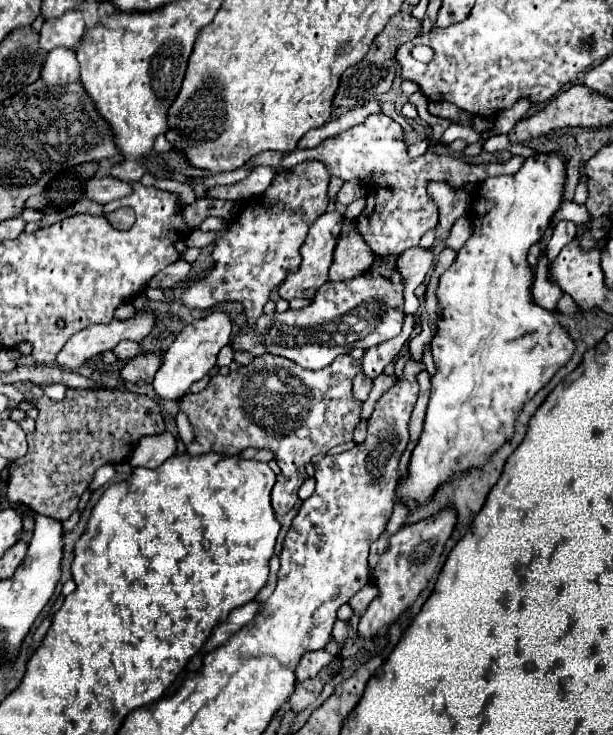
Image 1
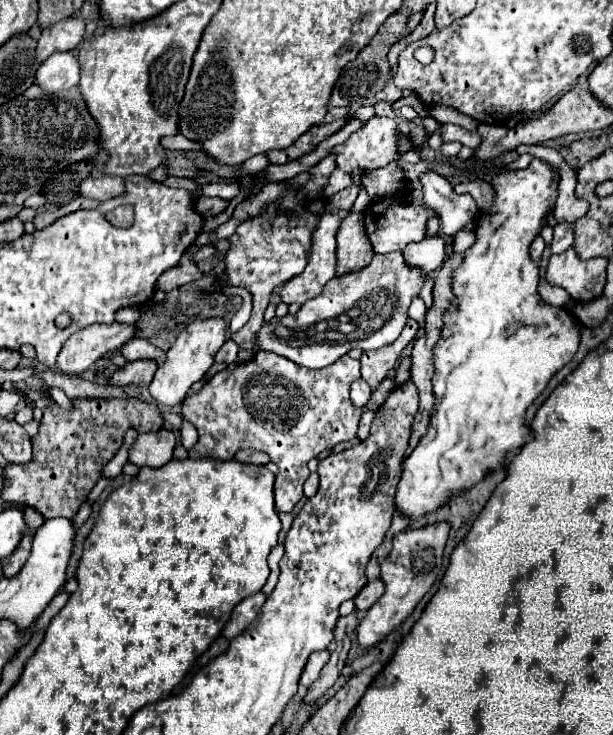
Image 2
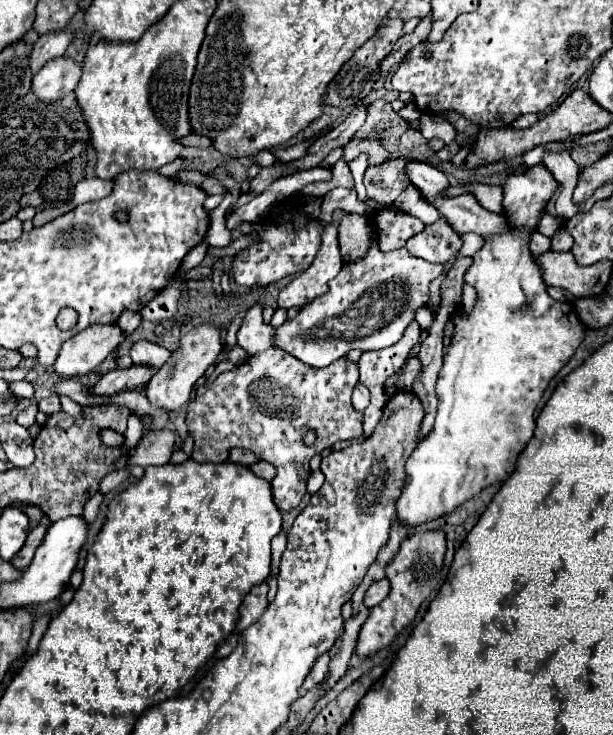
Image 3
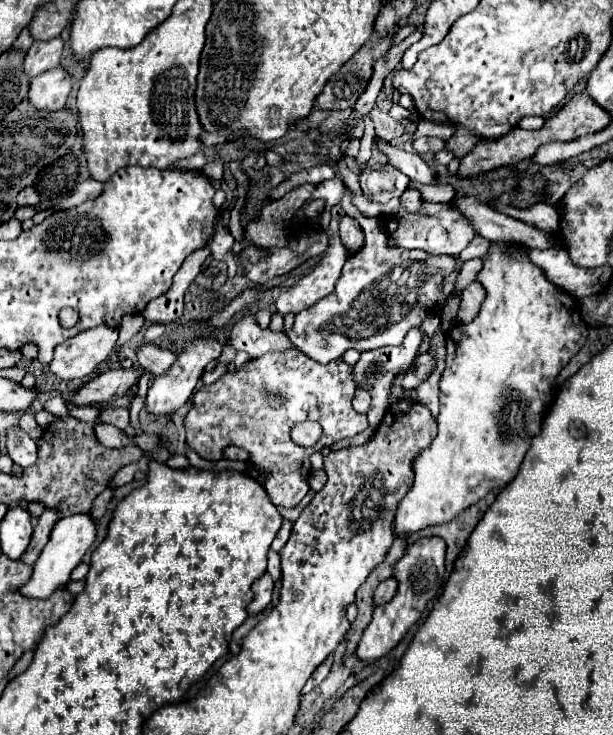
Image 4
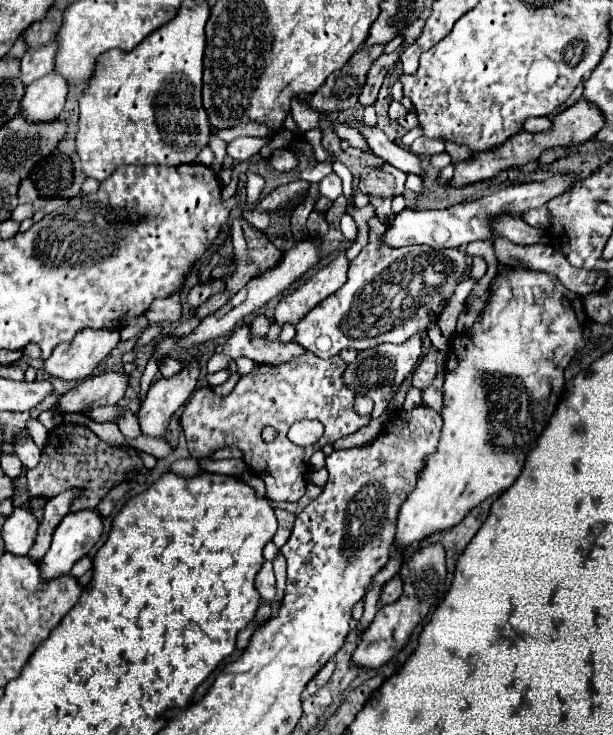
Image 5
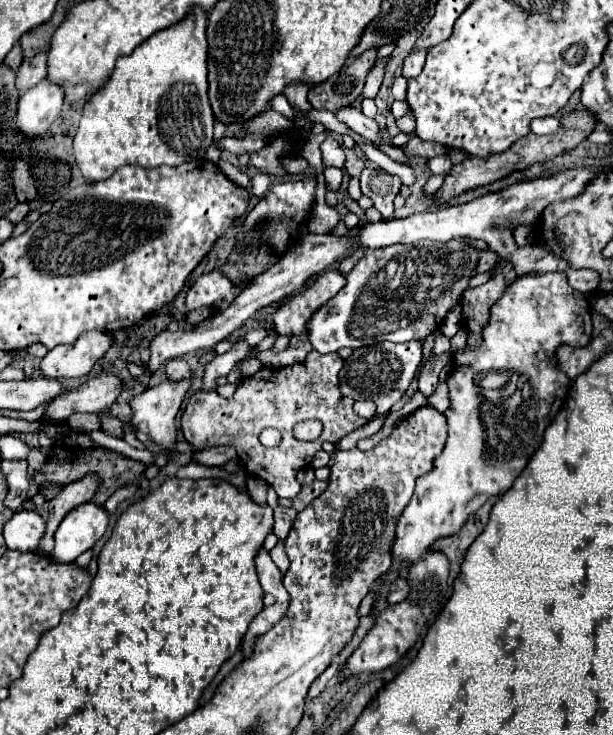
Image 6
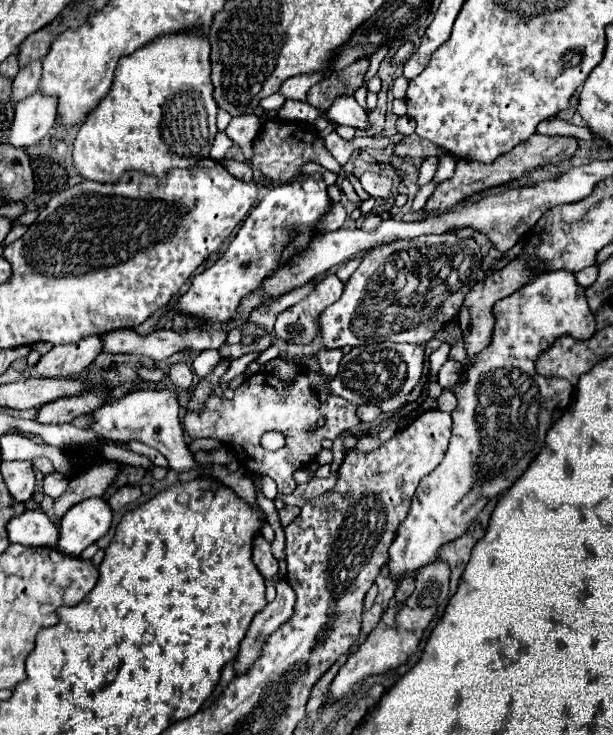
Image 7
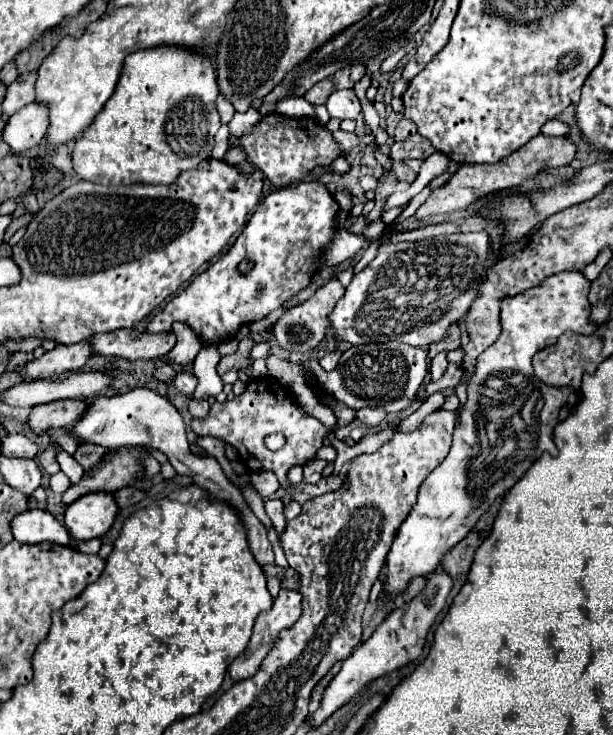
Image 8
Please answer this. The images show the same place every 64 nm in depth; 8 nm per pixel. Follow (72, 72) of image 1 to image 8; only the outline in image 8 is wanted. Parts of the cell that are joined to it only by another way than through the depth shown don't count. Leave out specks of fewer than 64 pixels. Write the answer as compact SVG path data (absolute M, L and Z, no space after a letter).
M34 100L10 116L4 128L4 142L8 142L10 148L20 154L40 144L46 136L48 126L48 108L42 102Z

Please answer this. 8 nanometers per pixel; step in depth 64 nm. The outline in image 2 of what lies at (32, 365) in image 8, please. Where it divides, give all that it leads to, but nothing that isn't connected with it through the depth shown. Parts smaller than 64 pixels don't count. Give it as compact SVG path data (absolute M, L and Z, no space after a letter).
M94 324L72 334L58 354L56 368L64 374L88 370L102 354L120 348L138 336L138 324Z

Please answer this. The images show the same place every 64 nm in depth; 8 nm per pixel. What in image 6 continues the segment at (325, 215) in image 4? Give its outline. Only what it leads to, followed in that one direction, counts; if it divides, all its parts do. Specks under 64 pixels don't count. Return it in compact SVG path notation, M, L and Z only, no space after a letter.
M328 168L324 170L324 178L326 178L326 188L332 192L338 192L340 184L342 184L342 172L340 168Z

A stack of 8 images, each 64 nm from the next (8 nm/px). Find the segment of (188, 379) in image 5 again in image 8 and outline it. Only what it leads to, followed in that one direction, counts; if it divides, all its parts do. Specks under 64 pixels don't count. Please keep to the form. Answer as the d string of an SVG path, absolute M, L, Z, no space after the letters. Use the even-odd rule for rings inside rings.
M134 388L134 390L120 394L120 396L94 398L90 402L86 414L76 422L76 426L72 430L74 430L74 434L78 434L82 438L82 442L100 444L104 448L146 446L146 448L154 448L154 450L164 452L168 456L168 462L174 466L176 474L190 474L198 486L202 486L214 498L226 500L228 504L232 504L242 514L246 530L248 530L250 550L252 550L256 562L258 562L258 556L274 556L266 528L252 514L252 510L248 508L240 490L224 476L220 464L212 456L210 458L198 458L196 454L190 452L190 448L188 448L190 444L186 440L186 428L184 428L182 416L166 396L160 396L148 388ZM140 440L142 440L142 444L140 444Z

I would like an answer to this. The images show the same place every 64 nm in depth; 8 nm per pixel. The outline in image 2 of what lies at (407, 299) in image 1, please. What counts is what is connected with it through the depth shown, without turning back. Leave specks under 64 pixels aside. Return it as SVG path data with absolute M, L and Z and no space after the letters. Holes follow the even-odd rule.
M440 236L424 238L420 244L408 244L408 248L404 248L404 262L420 268L424 274L436 270L444 262L444 256L448 256L448 252ZM412 298L410 302L410 308L408 308L408 316L422 322L424 320L424 314L426 314L426 306L422 302L422 298Z

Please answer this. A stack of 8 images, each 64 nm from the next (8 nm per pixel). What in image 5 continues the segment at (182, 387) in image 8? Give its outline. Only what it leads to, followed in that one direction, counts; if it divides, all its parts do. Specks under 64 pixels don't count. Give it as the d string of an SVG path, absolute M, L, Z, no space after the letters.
M164 356L162 360L158 360L158 370L160 370L160 374L164 376L164 378L170 378L170 376L174 376L176 372L180 372L180 366L182 366L182 362L180 360L176 360L176 358L172 358L172 356Z

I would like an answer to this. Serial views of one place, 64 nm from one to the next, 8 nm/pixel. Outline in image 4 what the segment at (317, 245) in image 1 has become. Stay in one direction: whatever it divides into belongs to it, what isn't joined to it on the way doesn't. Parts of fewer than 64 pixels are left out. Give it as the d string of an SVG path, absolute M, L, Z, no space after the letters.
M334 234L328 238L328 248L322 256L322 260L306 274L302 276L294 286L288 290L282 290L282 294L276 300L276 308L280 314L288 312L302 312L304 308L310 308L316 304L320 298L328 296L340 278L342 266L346 262L348 254L344 246L340 244L340 238Z

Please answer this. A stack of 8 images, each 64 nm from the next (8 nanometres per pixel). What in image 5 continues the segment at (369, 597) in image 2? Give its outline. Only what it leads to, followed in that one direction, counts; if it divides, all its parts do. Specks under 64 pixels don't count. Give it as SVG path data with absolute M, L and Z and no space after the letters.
M394 576L390 582L386 582L382 586L380 602L382 604L392 604L392 602L396 602L396 598L400 598L400 594L402 594L402 580L400 580L400 576Z

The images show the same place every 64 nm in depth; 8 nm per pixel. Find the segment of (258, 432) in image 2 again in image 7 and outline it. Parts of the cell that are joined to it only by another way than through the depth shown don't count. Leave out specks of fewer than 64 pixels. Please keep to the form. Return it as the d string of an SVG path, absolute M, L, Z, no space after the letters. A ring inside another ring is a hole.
M320 350L316 354L316 360L318 360L318 366L320 370L318 372L312 372L306 374L306 372L300 372L296 374L290 382L284 382L280 378L276 378L274 374L270 372L258 372L258 374L252 374L250 378L246 378L238 388L236 388L236 394L232 400L228 398L220 398L216 394L212 394L206 404L204 404L204 410L188 410L186 416L184 416L184 432L190 436L190 438L212 438L212 440L218 440L230 448L234 448L234 452L238 454L240 462L254 474L262 474L262 476L268 476L276 482L278 486L278 492L280 494L292 494L296 490L296 482L292 478L292 474L300 468L306 468L310 464L310 460L322 450L322 440L328 438L328 440L334 440L338 438L342 432L348 432L348 430L354 430L358 424L360 424L360 418L356 416L356 404L353 404L347 400L344 400L340 396L336 396L330 388L328 388L328 380L334 378L338 374L338 364L342 360L342 352L340 350ZM318 418L324 418L326 424L322 428L316 428L314 432L310 430ZM268 430L278 430L284 434L286 438L286 444L284 448L276 450L276 452L270 452L270 450L264 450L260 446L260 436Z

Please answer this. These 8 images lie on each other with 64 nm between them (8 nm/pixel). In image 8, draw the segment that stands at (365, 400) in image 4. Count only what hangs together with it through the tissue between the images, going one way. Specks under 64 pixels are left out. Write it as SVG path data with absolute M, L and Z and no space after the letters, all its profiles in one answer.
M360 408L356 412L356 418L362 424L366 424L366 426L372 428L372 426L378 426L378 424L382 424L386 420L386 412L382 408Z

